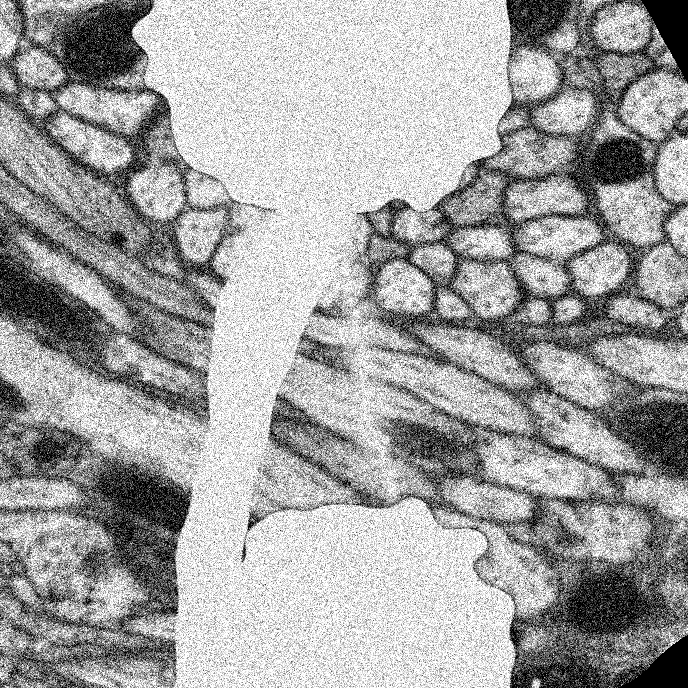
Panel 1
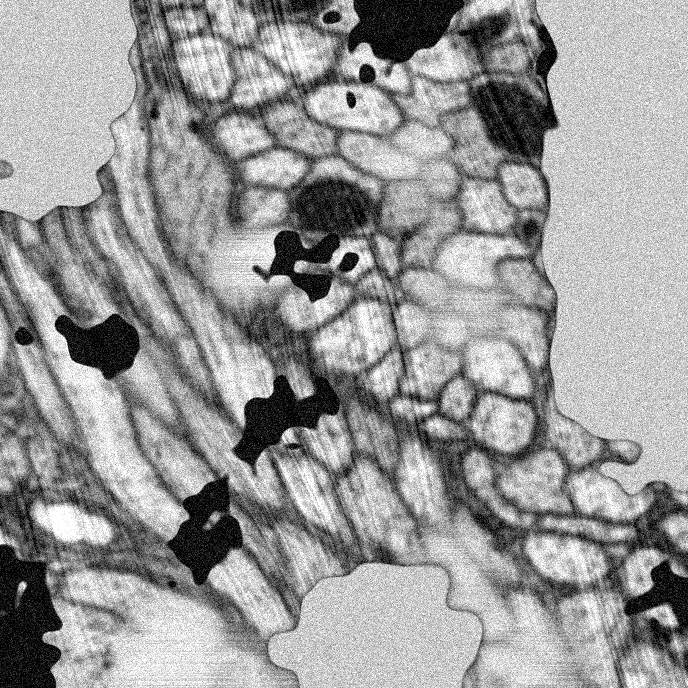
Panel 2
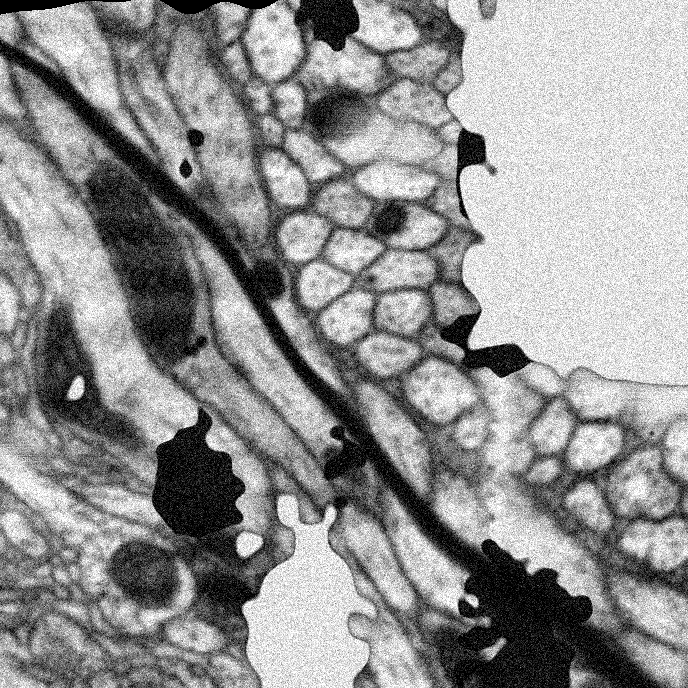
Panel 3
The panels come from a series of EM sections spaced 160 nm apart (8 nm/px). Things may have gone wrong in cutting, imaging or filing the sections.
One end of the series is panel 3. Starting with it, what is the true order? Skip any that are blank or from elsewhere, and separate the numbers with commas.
3, 1, 2

